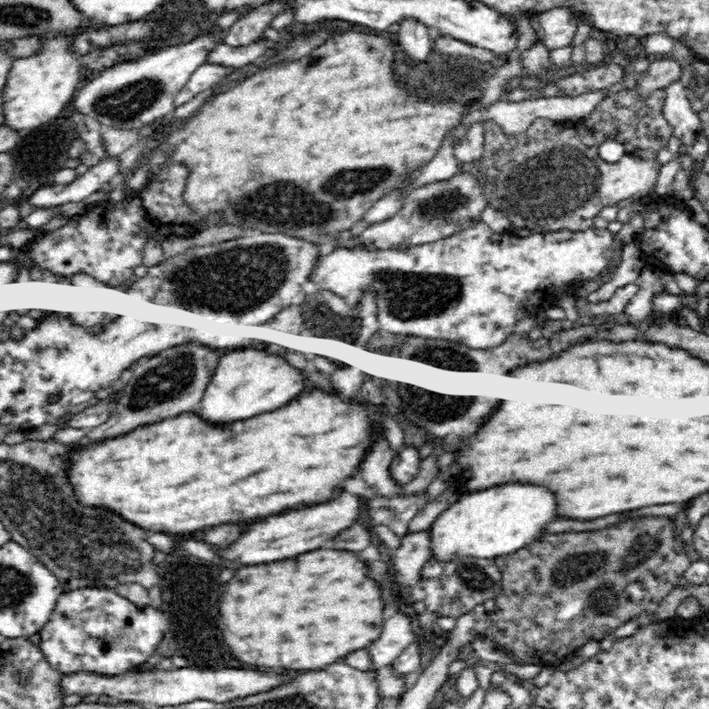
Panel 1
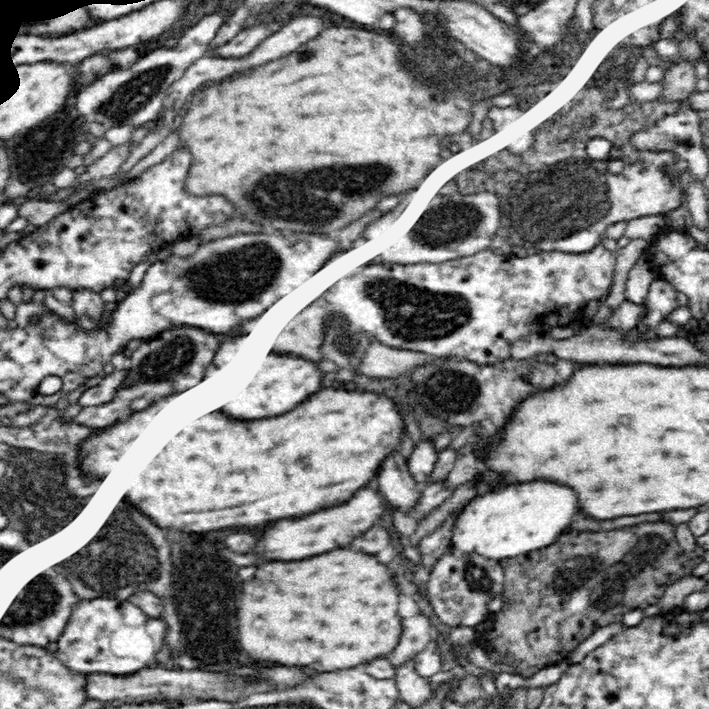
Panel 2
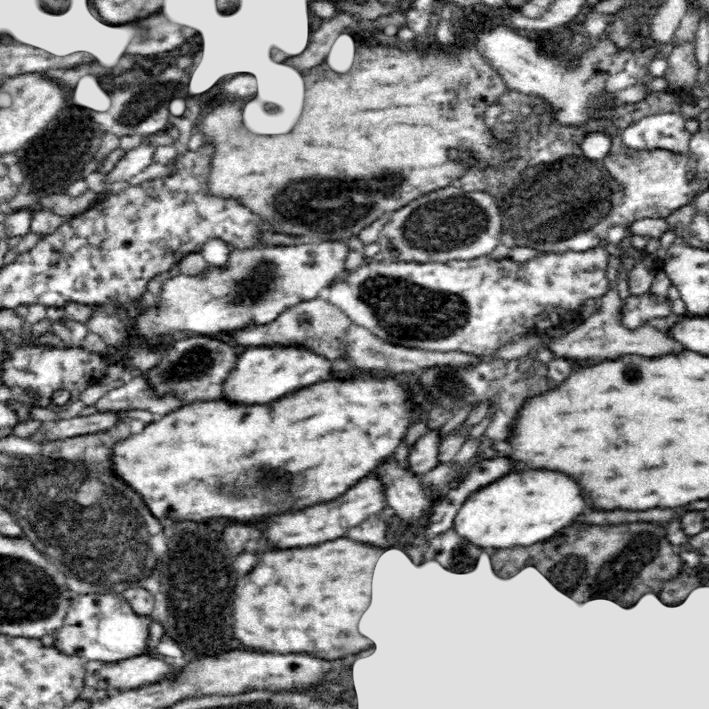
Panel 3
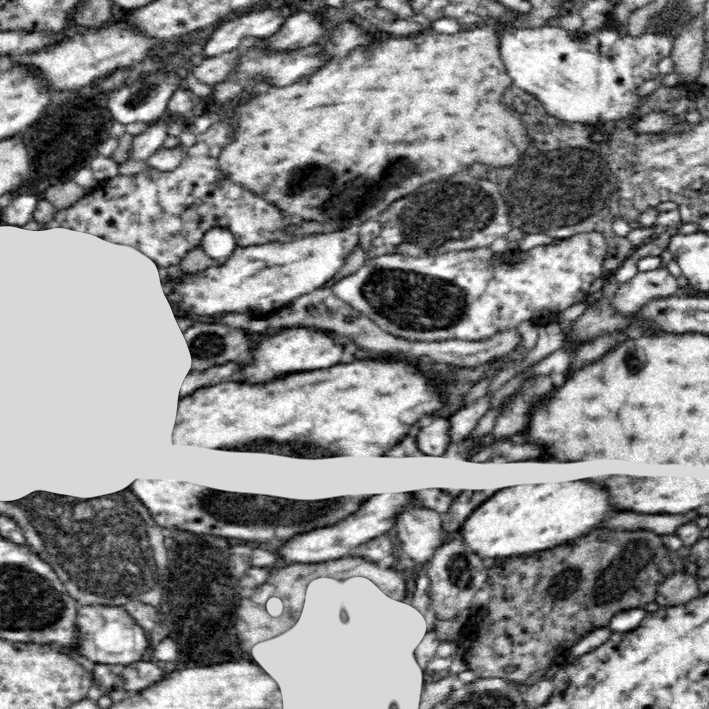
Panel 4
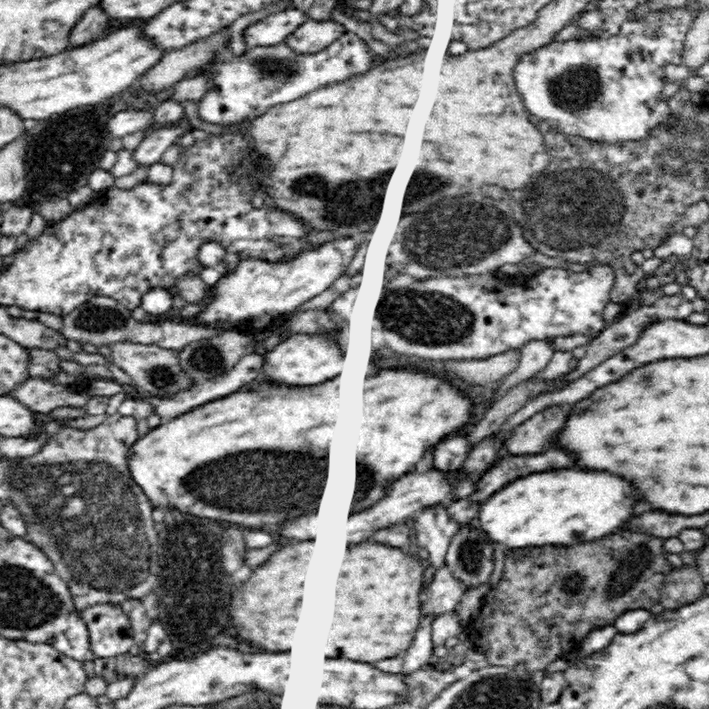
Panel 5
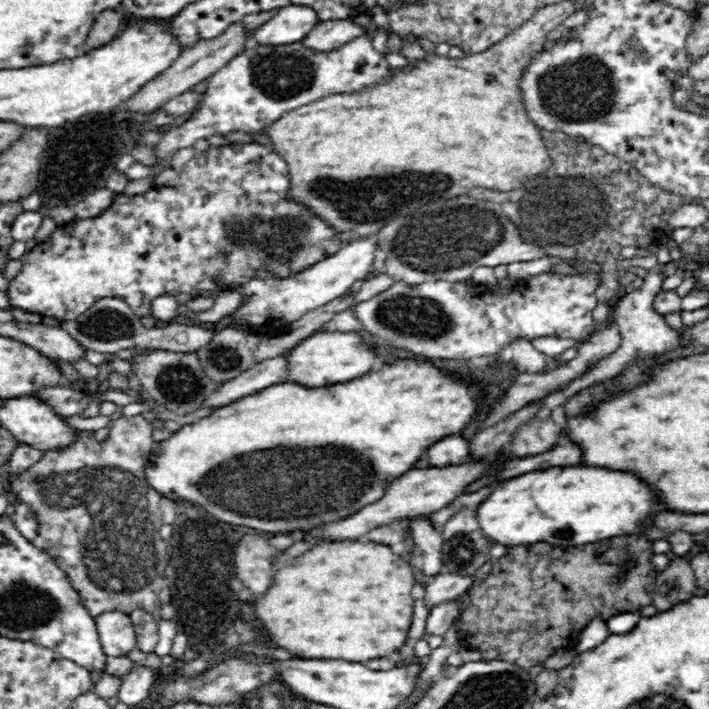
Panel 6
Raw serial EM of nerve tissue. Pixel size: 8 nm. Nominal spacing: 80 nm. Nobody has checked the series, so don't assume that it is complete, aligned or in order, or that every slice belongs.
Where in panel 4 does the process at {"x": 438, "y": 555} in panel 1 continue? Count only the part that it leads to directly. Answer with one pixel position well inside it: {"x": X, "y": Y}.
{"x": 528, "y": 517}

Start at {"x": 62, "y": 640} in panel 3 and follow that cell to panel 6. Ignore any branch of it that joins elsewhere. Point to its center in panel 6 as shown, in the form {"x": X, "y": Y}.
{"x": 117, "y": 632}

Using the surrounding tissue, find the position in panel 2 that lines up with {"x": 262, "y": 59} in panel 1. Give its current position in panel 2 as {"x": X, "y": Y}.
{"x": 247, "y": 50}

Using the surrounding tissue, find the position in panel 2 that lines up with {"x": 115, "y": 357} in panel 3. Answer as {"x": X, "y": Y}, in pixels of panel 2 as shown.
{"x": 107, "y": 349}

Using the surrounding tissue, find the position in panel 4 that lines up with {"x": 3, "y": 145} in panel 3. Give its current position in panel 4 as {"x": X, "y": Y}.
{"x": 4, "y": 128}

